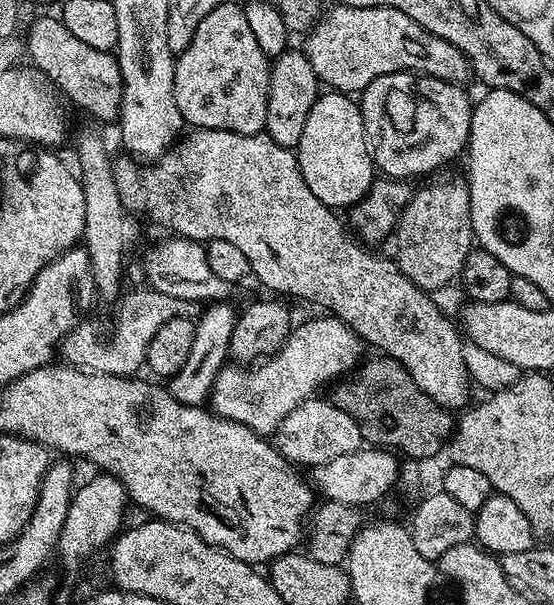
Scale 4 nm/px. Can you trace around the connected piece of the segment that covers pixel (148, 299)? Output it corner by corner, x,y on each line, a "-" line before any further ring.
150,289
129,291
118,300
117,306
119,308
115,311
115,324
112,327
104,329
99,323
80,321
63,338
61,359
63,355
62,362
66,366
97,375
134,376
144,370
149,341
153,341
153,333
157,333
157,329
161,329
161,325
165,325
165,321
173,321
174,319
195,321
200,316
199,303
169,297
169,293

